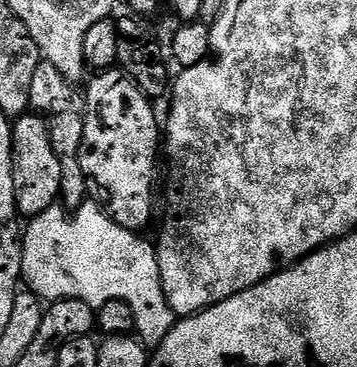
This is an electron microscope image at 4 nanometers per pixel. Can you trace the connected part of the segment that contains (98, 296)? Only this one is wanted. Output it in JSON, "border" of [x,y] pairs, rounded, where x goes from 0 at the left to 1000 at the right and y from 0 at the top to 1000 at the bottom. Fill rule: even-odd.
{"border":[[[244,548],[202,575],[188,572],[182,561],[154,559],[123,569],[123,580],[109,586],[101,599],[104,616],[118,616],[118,793],[112,804],[120,817],[160,820],[165,815],[221,815],[246,828],[249,837],[266,842],[289,837],[303,820],[347,820],[359,831],[359,842],[370,842],[375,856],[375,886],[381,894],[381,913],[389,926],[412,948],[440,948],[443,937],[459,929],[459,918],[471,918],[471,907],[487,891],[493,861],[487,845],[471,831],[471,820],[459,809],[459,777],[448,766],[448,722],[443,719],[443,689],[429,659],[406,662],[398,654],[401,643],[381,629],[361,629],[336,613],[325,613],[325,602],[314,602],[308,589],[261,548]]]}

